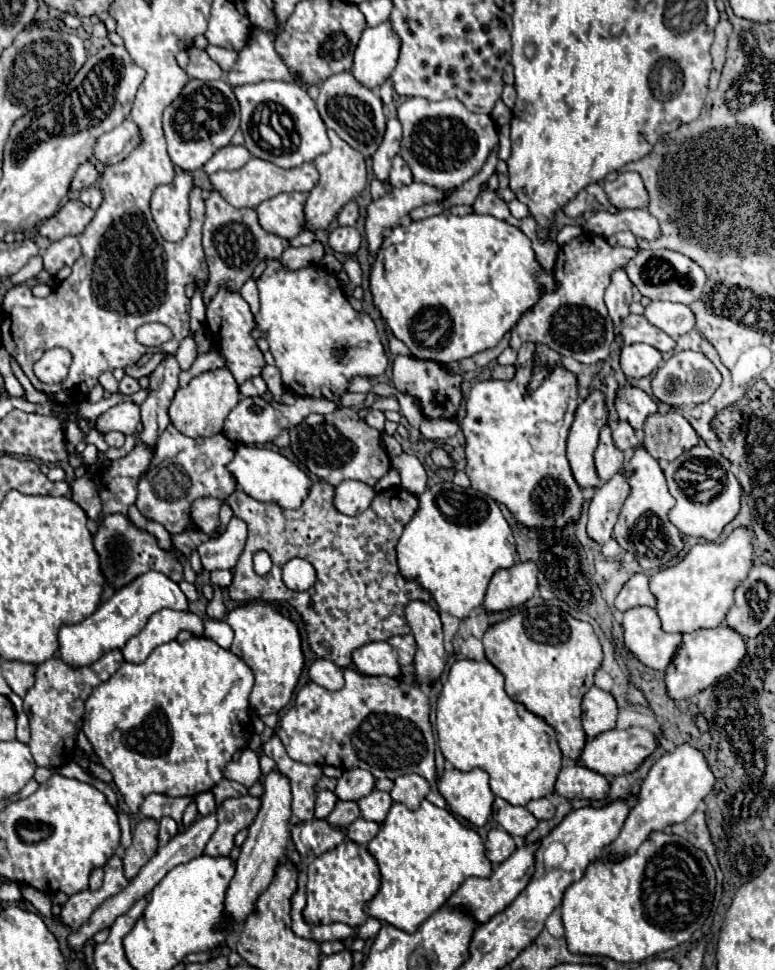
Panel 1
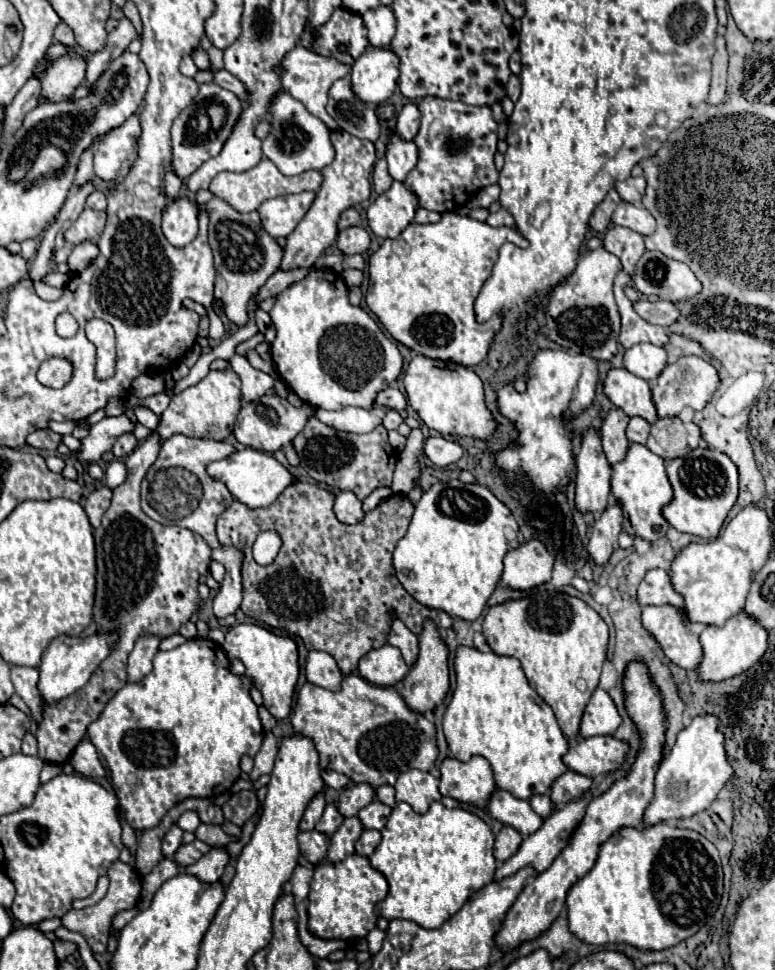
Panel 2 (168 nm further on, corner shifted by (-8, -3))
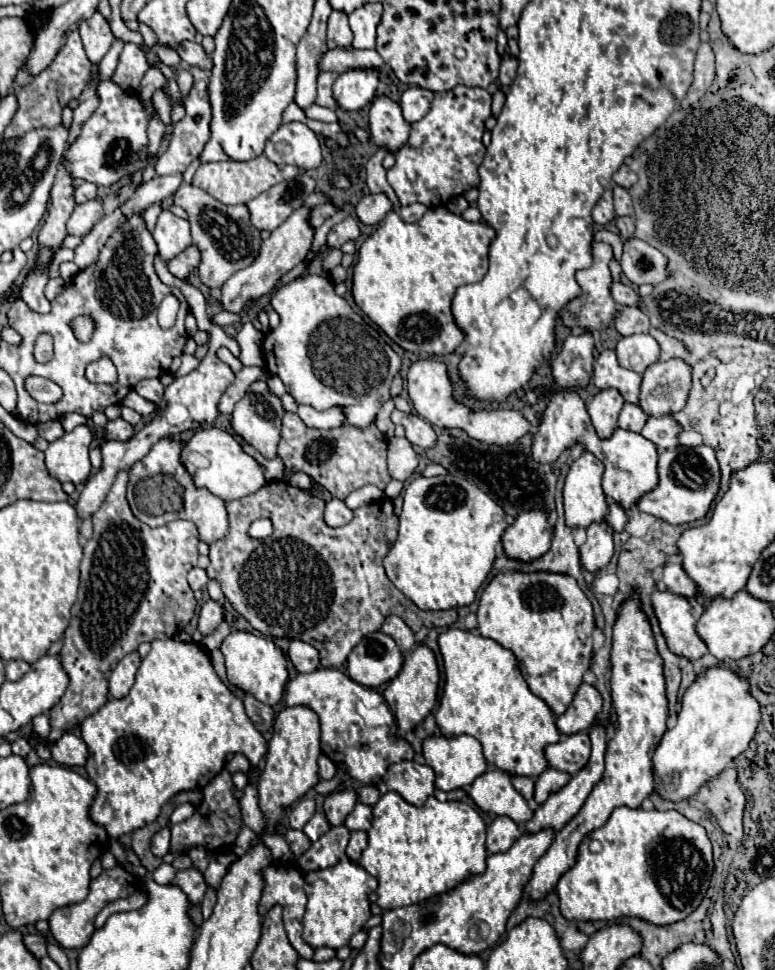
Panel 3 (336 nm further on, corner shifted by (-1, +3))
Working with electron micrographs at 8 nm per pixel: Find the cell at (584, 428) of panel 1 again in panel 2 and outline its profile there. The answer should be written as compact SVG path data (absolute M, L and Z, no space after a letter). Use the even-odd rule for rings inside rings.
M590 427L584 433L580 453L576 455L576 507L578 511L604 511L610 499L610 475L598 429Z

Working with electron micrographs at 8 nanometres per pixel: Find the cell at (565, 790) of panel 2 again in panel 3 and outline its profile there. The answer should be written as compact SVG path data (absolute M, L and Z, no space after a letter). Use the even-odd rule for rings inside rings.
M545 769L545 773L541 773L537 779L535 779L535 801L541 805L551 793L559 791L561 787L567 785L571 777L563 771L557 771L557 769Z

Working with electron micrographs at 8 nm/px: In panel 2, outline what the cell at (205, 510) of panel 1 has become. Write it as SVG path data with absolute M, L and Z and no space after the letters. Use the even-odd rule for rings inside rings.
M294 483L270 507L252 509L240 501L234 501L220 515L216 529L220 545L242 545L244 551L244 565L242 565L244 599L240 605L244 615L262 621L270 627L282 629L288 635L300 635L308 651L330 653L344 675L356 671L356 663L360 661L360 657L364 657L368 651L376 647L382 647L388 641L388 633L394 619L400 619L416 635L422 631L422 623L426 617L434 619L438 627L444 629L452 627L452 617L448 613L416 603L416 599L412 599L412 595L408 595L404 587L400 587L400 581L396 579L392 567L392 551L396 543L404 537L404 531L408 529L414 503L406 495L394 493L384 503L380 503L380 507L368 511L366 519L356 525L340 523L332 511L332 505L334 505L332 491L326 491L310 483ZM266 529L274 529L280 535L282 547L272 565L260 567L252 557L252 545L258 533Z

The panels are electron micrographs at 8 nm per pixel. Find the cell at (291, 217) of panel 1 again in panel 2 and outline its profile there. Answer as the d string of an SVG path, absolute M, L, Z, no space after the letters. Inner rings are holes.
M312 191L274 197L274 199L264 201L258 209L264 229L276 239L288 237L296 229L296 225L302 221L302 217L306 215L312 201L314 201Z

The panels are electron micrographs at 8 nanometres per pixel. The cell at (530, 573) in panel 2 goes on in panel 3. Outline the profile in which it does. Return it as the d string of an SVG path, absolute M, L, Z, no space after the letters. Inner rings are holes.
M541 509L521 511L513 525L509 525L503 533L503 549L507 557L515 557L521 561L531 561L541 557L551 547L551 527L547 521L547 513Z

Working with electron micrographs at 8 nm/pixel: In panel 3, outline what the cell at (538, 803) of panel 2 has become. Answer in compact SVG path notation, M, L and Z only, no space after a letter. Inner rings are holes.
M511 777L515 789L525 797L525 799L533 799L533 785L535 781L531 777Z

